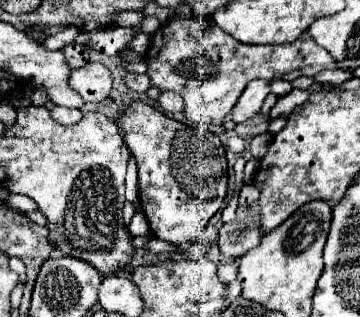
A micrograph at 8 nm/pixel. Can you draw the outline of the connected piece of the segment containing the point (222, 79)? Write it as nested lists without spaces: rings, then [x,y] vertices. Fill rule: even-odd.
[[[171,17],[159,31],[151,35],[145,53],[151,85],[165,91],[175,91],[183,97],[183,113],[197,125],[221,125],[223,117],[233,109],[239,95],[253,79],[287,79],[299,75],[317,77],[323,69],[341,69],[333,63],[331,53],[319,47],[305,31],[299,39],[287,45],[249,45],[231,39],[210,17]]]

